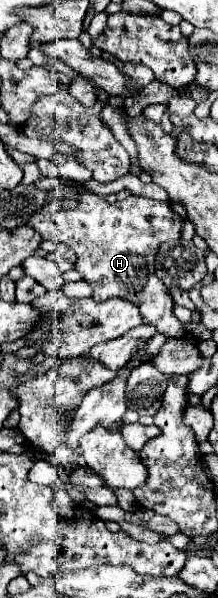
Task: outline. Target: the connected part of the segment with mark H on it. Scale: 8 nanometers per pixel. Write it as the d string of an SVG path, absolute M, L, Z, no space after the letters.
M95 193L77 197L79 207L73 211L59 211L57 203L45 207L29 225L41 233L43 239L61 241L77 253L75 271L93 289L95 301L129 299L137 303L143 323L157 327L167 339L185 339L185 327L173 313L173 301L167 287L155 275L155 255L163 241L181 239L185 219L173 209L169 201L155 201L147 197L129 195L123 201L107 203Z

